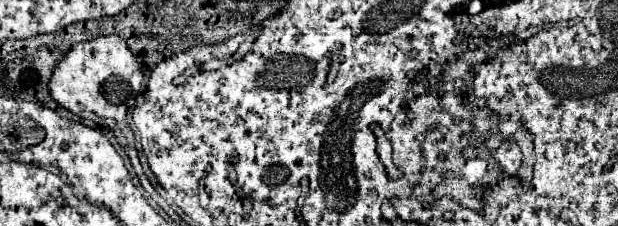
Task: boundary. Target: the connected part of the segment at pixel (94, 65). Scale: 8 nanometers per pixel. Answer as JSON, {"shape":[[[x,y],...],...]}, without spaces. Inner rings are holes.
{"shape":[[[98,36],[90,42],[76,44],[60,64],[56,64],[48,84],[52,98],[76,116],[88,118],[102,128],[126,130],[126,114],[136,102],[142,86],[142,66],[118,36]]]}

